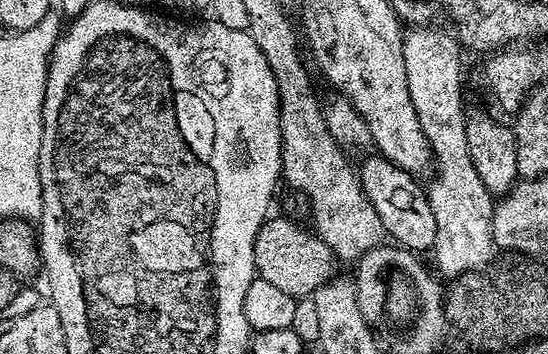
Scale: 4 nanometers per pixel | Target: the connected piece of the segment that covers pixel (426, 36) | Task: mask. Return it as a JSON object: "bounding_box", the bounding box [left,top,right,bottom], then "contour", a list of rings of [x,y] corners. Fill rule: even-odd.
{"bounding_box":[404,28,497,280],"contour":[[[411,28],[404,33],[405,78],[409,80],[417,120],[421,120],[421,132],[425,132],[425,140],[429,140],[435,170],[435,179],[426,187],[427,199],[437,220],[433,255],[439,265],[438,273],[444,279],[454,280],[484,269],[492,261],[491,253],[496,253],[497,247],[491,238],[493,195],[481,184],[465,140],[467,114],[463,110],[459,39],[450,29],[431,29],[435,28]]]}

